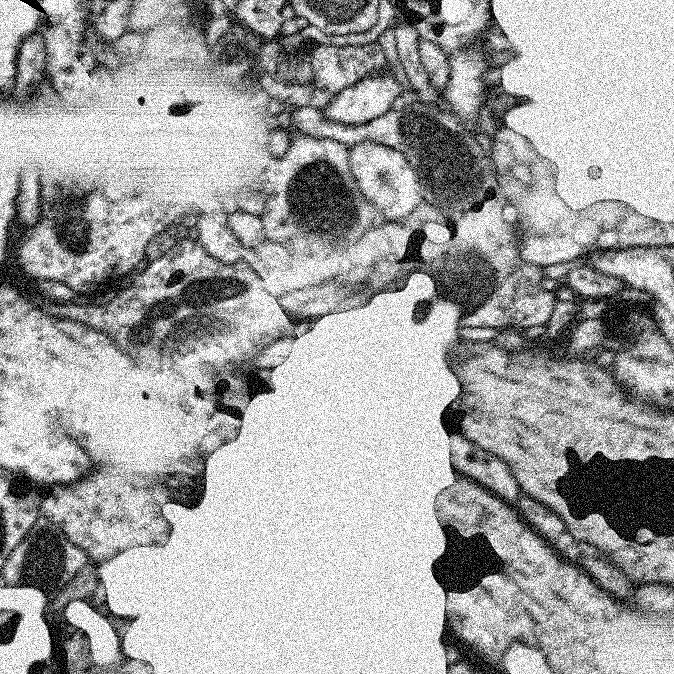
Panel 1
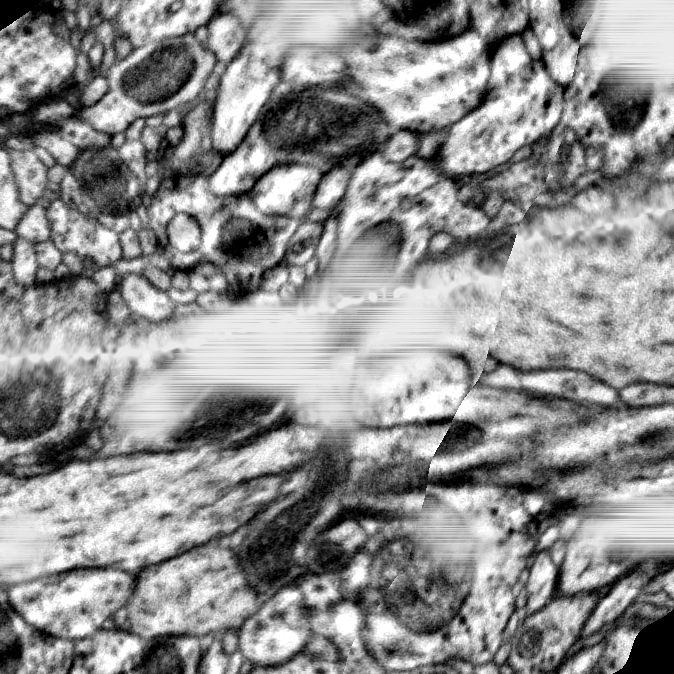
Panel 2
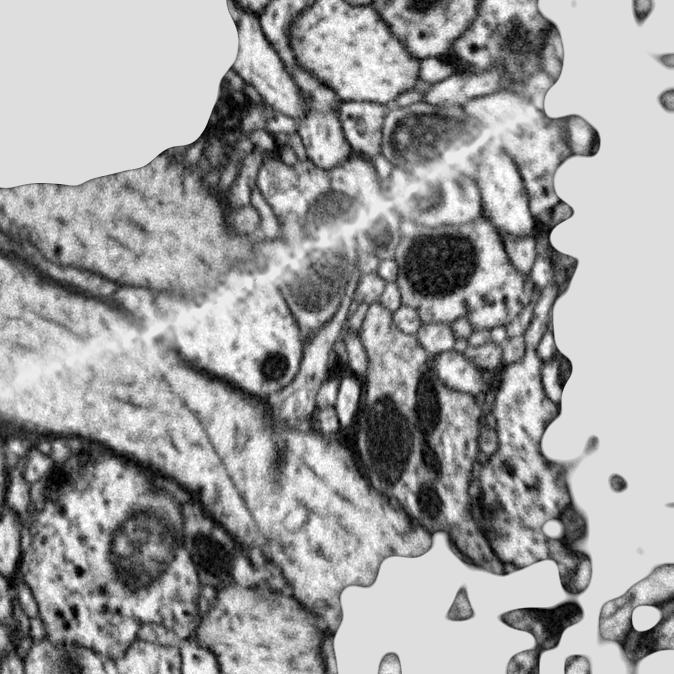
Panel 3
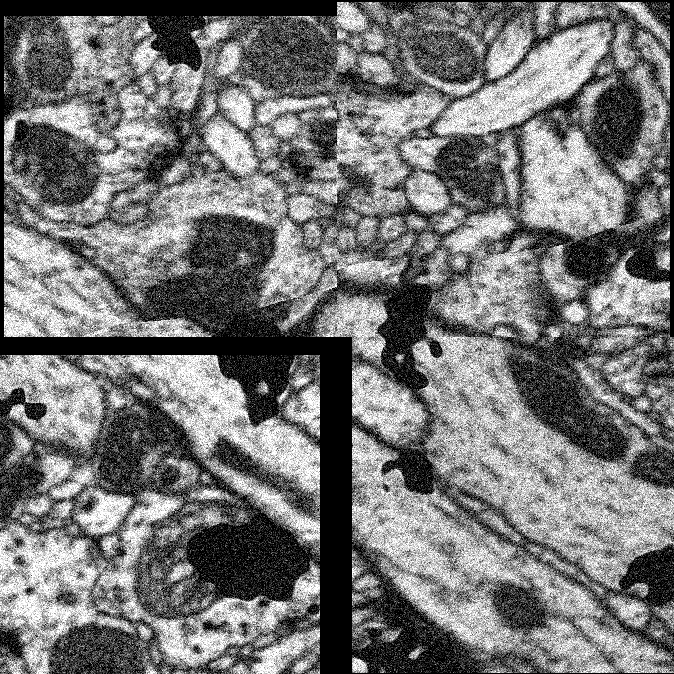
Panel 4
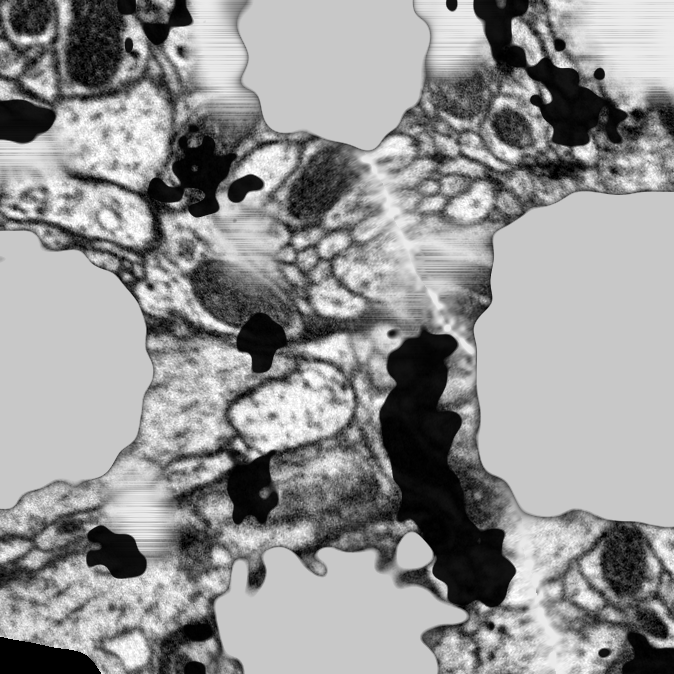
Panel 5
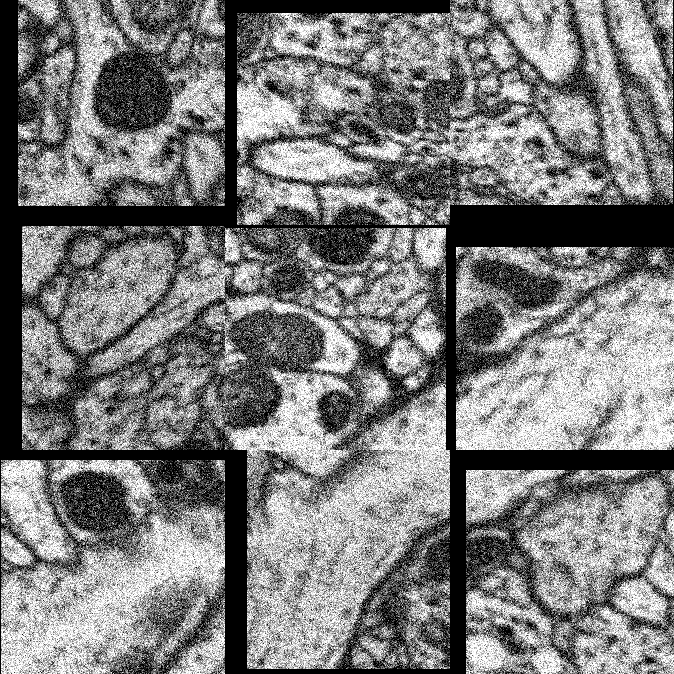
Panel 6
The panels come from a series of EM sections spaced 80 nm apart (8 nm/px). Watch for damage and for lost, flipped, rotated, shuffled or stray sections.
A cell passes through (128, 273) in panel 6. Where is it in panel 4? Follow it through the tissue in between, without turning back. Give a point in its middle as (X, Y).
(569, 192)

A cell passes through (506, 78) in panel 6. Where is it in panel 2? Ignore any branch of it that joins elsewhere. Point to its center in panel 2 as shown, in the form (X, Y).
(25, 262)

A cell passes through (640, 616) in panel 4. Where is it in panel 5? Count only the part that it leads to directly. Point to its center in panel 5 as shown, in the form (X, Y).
(4, 552)

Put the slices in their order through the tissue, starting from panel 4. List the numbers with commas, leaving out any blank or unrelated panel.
4, 2, 5, 1, 3, 6

